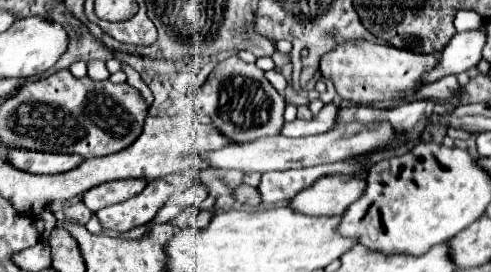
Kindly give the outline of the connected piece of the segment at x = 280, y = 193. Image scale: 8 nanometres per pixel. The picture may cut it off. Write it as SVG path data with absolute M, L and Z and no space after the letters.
M350 159L350 161L332 163L332 165L318 165L318 167L294 169L294 171L282 171L282 173L264 173L260 183L262 201L268 205L290 201L296 193L310 187L314 181L318 181L324 175L334 175L334 173L352 175L360 171L366 171L362 165L362 159Z

